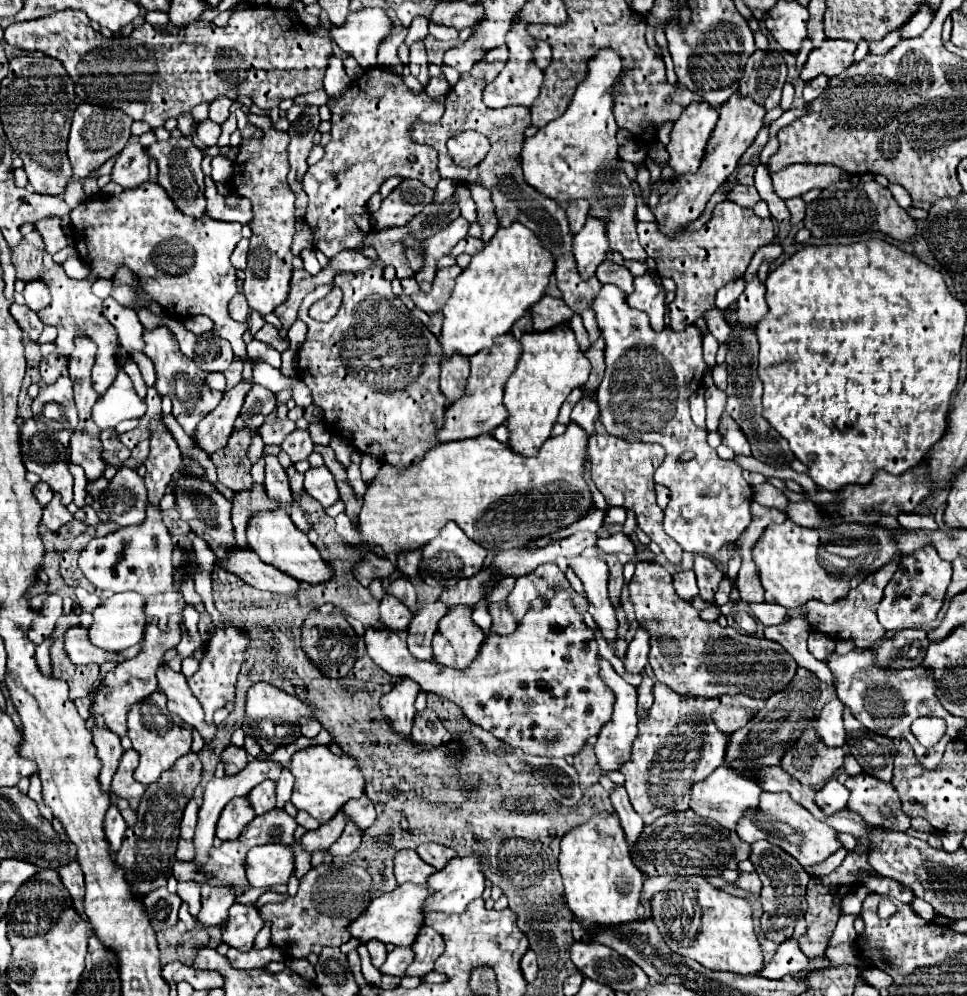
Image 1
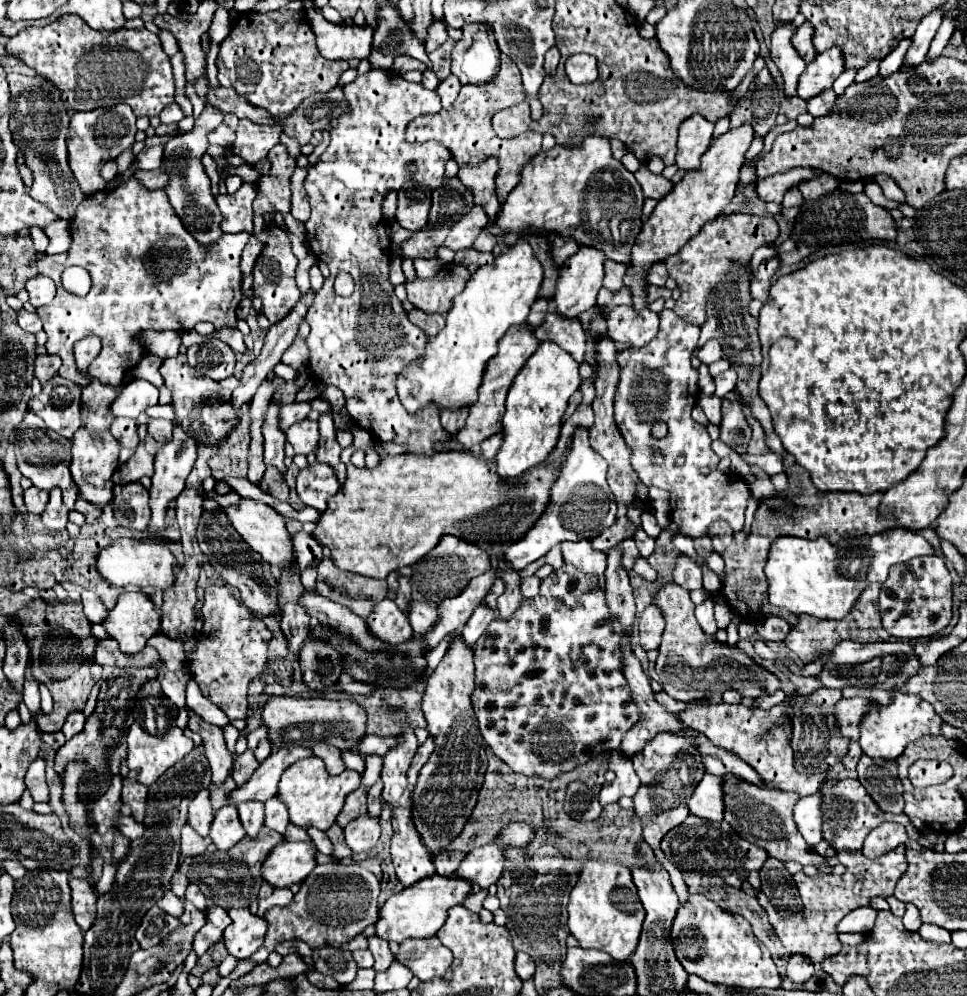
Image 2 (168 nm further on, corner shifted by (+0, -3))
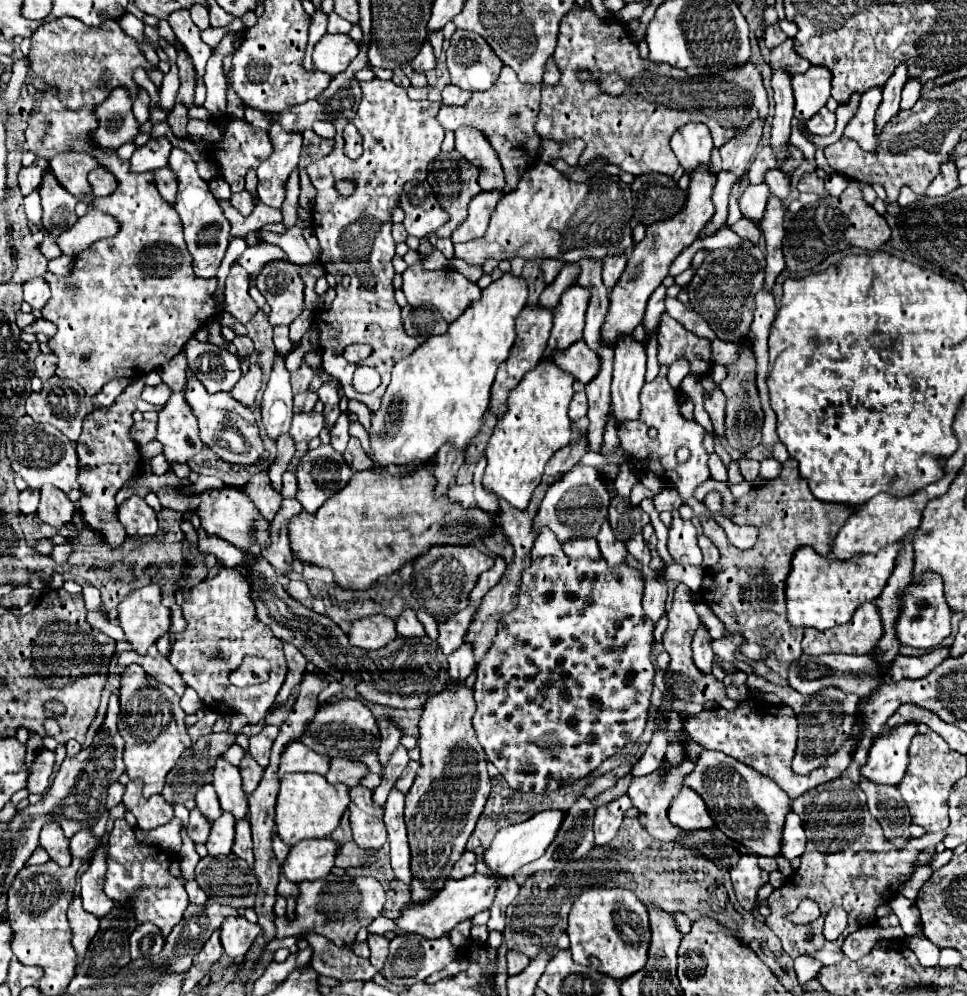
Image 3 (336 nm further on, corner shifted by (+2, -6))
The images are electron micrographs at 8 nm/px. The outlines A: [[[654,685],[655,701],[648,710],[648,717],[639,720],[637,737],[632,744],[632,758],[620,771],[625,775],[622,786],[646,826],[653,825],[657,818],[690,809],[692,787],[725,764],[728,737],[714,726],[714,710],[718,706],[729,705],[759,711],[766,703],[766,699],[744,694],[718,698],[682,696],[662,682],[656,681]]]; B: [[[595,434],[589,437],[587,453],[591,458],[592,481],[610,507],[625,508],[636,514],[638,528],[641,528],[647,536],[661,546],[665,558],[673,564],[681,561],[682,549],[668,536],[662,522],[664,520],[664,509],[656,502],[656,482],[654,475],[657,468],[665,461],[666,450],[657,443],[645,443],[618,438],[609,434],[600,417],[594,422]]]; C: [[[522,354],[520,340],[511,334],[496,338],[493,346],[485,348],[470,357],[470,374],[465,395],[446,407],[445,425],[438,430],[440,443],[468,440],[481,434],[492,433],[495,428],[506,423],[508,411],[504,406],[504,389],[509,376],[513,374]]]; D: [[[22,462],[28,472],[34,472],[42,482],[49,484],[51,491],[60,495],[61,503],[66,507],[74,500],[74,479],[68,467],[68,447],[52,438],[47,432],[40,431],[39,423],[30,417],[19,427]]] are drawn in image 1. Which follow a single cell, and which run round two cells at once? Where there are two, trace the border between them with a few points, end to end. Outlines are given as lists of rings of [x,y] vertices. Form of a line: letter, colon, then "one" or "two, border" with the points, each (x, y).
A: one
B: one
C: one
D: one

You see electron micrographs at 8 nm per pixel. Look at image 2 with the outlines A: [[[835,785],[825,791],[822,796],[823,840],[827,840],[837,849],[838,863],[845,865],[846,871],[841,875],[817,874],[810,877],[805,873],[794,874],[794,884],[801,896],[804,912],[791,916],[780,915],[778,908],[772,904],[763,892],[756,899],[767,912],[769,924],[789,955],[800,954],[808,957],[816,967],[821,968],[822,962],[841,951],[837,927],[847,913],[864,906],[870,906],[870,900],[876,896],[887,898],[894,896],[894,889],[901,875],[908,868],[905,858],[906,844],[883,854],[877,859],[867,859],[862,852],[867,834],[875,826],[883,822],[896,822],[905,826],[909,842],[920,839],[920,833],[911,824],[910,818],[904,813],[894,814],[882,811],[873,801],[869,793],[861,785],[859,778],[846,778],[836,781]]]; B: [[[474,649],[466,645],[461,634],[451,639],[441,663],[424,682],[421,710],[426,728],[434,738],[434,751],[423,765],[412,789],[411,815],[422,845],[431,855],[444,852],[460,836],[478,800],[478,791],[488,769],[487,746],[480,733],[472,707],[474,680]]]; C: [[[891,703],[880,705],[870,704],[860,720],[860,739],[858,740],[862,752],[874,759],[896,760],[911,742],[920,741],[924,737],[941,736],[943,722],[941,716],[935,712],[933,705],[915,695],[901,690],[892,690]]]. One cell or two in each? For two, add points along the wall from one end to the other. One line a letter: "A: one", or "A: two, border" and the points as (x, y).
A: one
B: one
C: one

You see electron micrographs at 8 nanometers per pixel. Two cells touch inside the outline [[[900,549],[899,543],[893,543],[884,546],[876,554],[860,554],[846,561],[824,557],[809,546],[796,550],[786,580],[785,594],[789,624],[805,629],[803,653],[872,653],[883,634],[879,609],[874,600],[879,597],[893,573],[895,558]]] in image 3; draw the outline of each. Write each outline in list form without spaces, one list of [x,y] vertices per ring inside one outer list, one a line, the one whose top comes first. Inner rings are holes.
[[[893,543],[884,546],[876,554],[860,554],[846,561],[833,560],[817,554],[813,547],[802,546],[792,557],[791,571],[786,580],[786,607],[788,622],[792,626],[816,628],[826,631],[835,625],[843,625],[851,620],[861,604],[876,600],[887,584],[887,579],[893,573],[895,558],[901,546]]]
[[[874,601],[861,604],[849,622],[843,625],[835,625],[826,631],[816,628],[804,630],[802,648],[807,655],[823,655],[827,653],[841,653],[847,655],[862,655],[872,653],[875,644],[882,639],[883,625],[879,616],[879,609]]]

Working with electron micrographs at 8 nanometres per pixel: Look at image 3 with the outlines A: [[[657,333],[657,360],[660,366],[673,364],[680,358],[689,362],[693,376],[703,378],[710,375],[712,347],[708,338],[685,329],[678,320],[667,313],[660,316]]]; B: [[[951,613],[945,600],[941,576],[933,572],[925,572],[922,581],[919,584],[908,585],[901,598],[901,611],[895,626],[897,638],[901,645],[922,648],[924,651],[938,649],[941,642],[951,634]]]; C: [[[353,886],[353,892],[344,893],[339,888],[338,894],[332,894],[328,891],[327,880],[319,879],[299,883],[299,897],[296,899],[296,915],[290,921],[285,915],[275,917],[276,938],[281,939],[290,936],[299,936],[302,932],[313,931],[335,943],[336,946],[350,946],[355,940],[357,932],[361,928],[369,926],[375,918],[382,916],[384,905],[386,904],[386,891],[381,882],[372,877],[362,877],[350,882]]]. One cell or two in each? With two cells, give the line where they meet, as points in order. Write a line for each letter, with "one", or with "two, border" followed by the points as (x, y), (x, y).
A: one
B: one
C: one

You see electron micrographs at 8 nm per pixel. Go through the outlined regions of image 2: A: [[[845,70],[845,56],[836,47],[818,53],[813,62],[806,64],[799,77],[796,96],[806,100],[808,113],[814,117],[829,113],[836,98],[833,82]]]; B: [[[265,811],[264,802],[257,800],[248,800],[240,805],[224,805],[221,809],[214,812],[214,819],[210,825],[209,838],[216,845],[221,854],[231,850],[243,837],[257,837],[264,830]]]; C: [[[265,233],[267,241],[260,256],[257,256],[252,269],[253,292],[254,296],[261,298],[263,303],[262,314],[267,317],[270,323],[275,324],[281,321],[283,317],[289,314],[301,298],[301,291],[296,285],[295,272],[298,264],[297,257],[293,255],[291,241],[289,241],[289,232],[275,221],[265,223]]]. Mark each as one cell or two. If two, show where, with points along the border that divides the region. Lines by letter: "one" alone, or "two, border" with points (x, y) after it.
A: two, border (831, 88), (825, 88), (806, 100)
B: two, border (237, 806), (237, 815), (246, 835)
C: one

